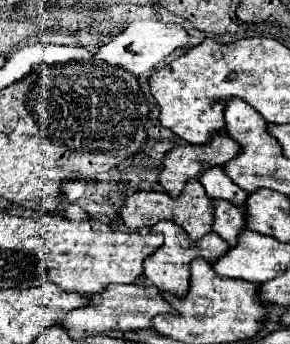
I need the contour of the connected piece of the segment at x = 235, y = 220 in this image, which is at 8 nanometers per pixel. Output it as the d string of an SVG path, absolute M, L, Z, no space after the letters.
M214 199L212 205L214 205L212 231L218 233L230 245L236 245L238 233L240 233L240 229L244 229L244 213L240 213L240 207L236 207L224 199Z

